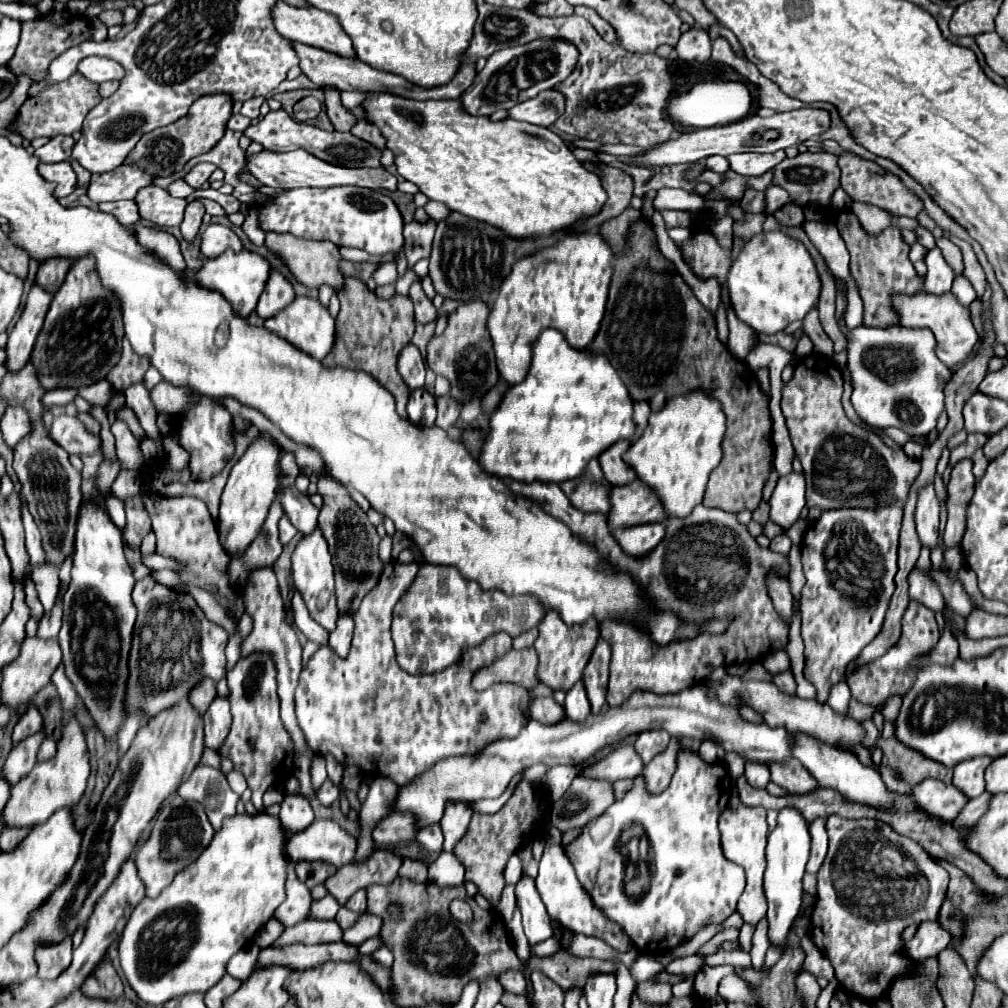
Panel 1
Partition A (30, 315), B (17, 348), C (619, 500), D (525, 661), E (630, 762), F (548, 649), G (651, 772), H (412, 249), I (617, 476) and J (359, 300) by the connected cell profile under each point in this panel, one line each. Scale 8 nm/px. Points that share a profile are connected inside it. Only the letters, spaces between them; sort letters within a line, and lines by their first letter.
A B
C
D
E
F
G
H
I
J

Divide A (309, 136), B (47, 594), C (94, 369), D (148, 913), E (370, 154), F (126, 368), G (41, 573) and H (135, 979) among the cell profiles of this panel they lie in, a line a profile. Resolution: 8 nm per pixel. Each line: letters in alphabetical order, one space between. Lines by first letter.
A E
B G
C
D H
F

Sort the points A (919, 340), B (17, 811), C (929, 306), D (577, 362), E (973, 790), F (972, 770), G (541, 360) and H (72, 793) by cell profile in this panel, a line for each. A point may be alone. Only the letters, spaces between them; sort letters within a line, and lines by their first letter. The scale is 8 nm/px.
A
B H
C
D G
E F

